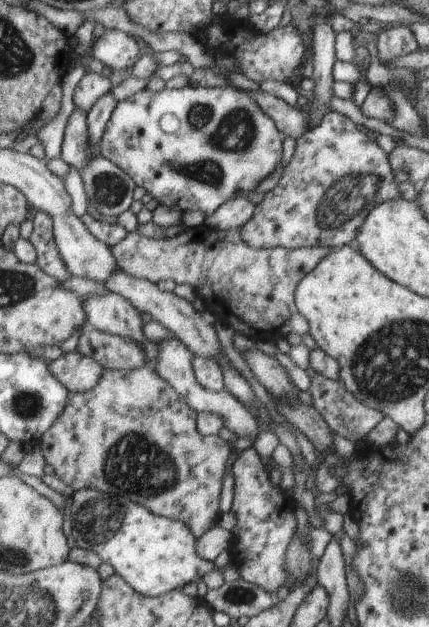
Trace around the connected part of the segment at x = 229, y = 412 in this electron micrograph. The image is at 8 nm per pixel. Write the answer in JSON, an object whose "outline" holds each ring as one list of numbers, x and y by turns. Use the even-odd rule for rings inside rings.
{"outline":[[174,336,172,340,157,344,159,354,154,364,153,370,156,371,183,399,194,412,199,413,206,411,212,414,220,415,223,418,223,427,230,429,236,433,238,437,250,437,254,442,258,431,258,426,254,418,242,407,239,402,226,391,211,391,205,389,196,382,192,372,191,358,193,354]]}

